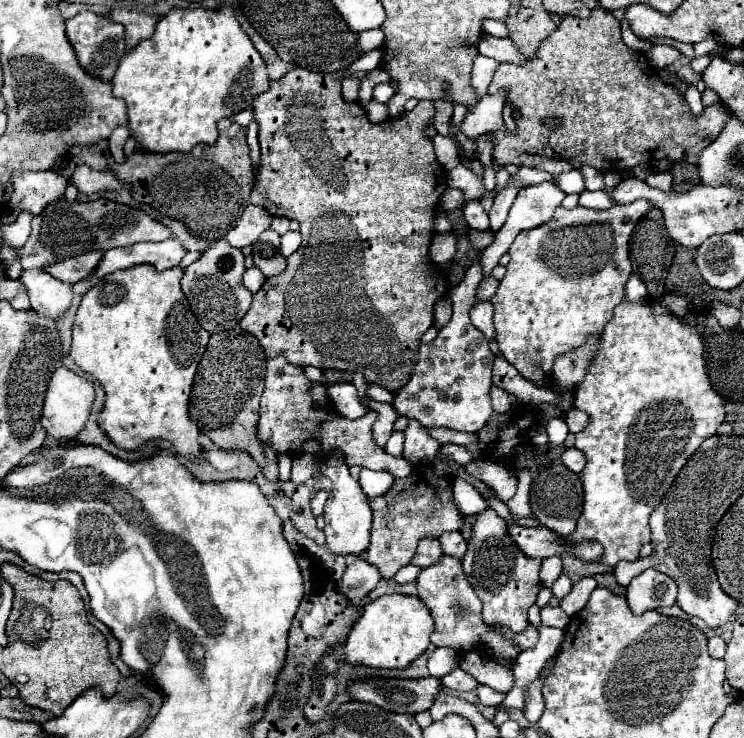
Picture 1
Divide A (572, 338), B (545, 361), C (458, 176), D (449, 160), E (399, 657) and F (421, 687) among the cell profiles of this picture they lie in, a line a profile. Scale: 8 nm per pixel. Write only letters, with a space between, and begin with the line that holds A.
A B
C
D
E
F

